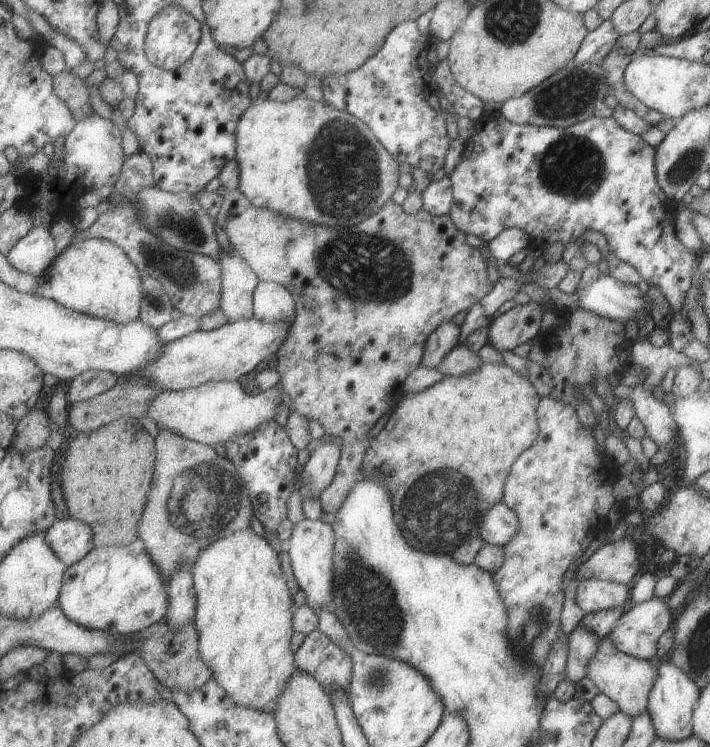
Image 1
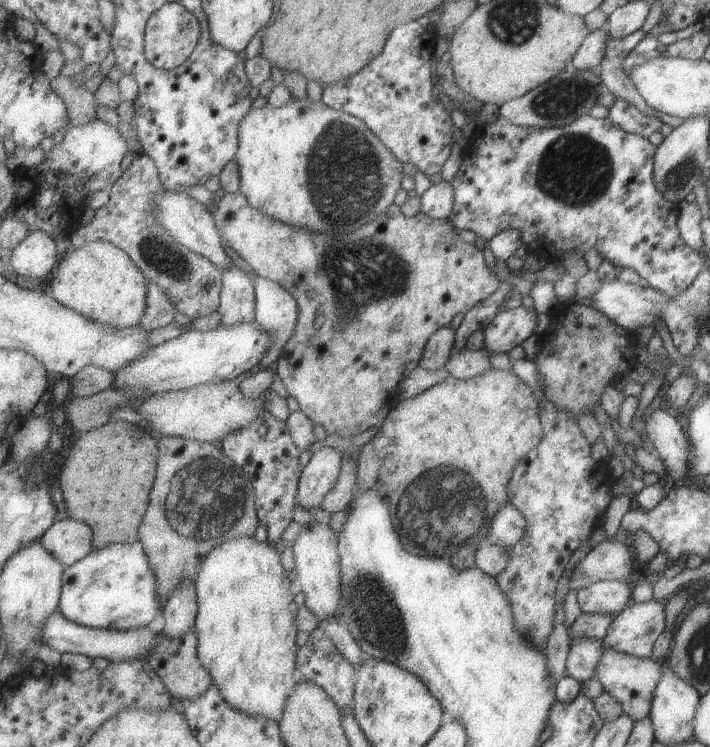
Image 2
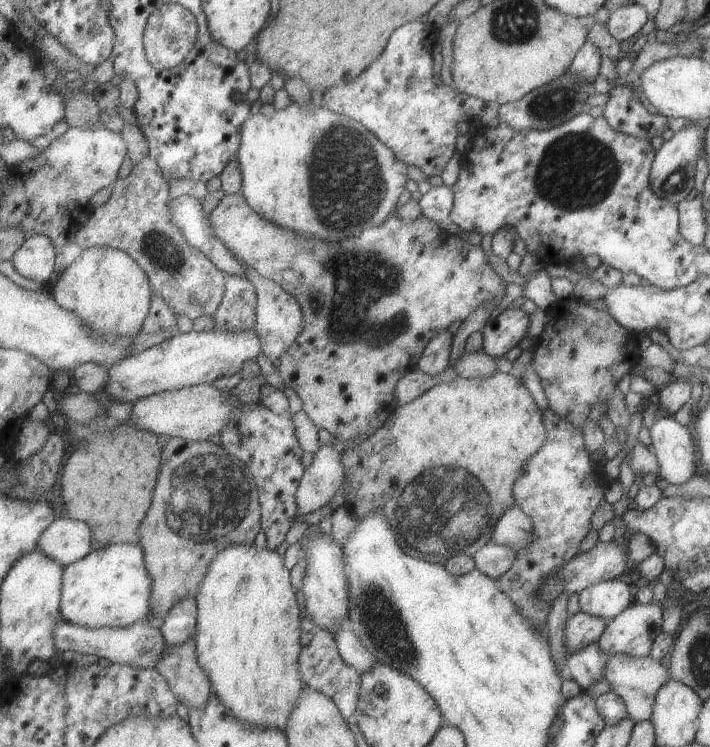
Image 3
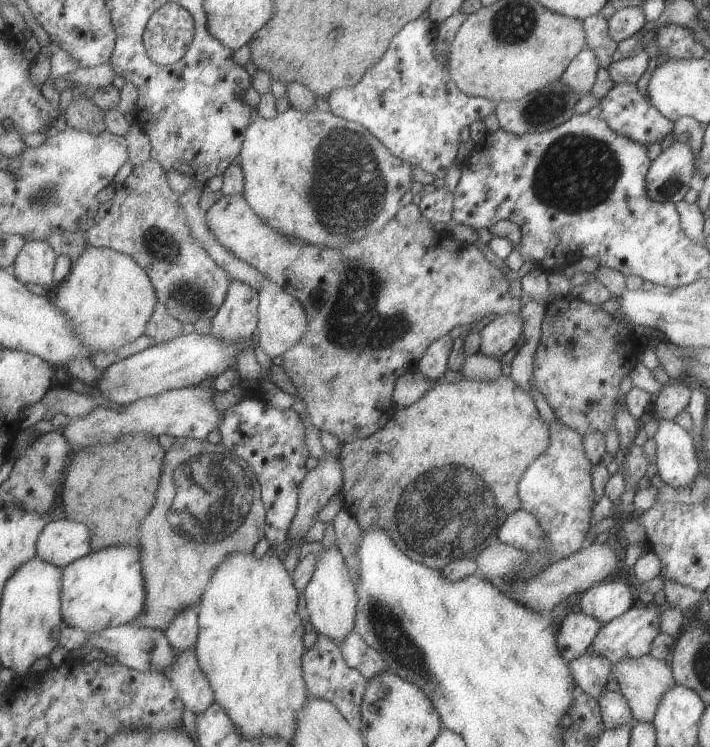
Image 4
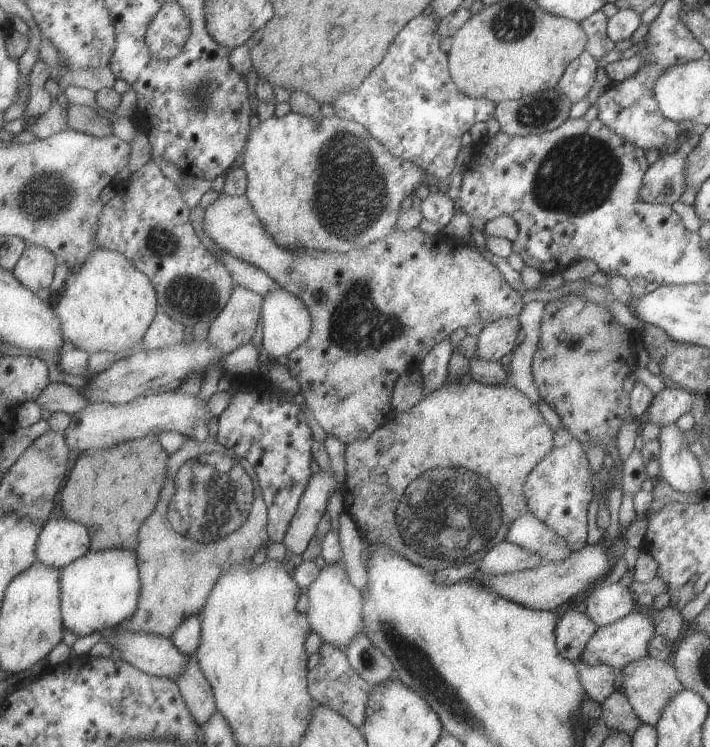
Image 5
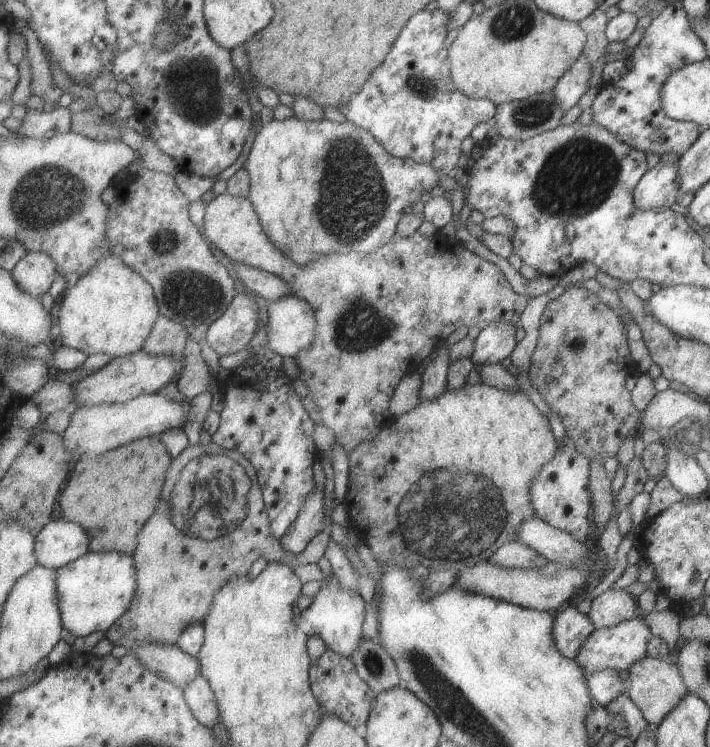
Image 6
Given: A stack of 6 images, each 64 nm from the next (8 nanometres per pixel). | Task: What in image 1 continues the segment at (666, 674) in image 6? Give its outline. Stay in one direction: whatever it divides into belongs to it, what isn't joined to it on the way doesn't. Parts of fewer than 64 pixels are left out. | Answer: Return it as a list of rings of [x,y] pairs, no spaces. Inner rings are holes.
[[[607,637],[600,639],[597,652],[593,654],[593,658],[587,664],[586,677],[593,681],[598,692],[611,698],[617,704],[618,710],[630,717],[647,712],[647,699],[656,676],[655,660],[638,659],[624,652],[619,652],[619,650],[615,650],[615,646]]]

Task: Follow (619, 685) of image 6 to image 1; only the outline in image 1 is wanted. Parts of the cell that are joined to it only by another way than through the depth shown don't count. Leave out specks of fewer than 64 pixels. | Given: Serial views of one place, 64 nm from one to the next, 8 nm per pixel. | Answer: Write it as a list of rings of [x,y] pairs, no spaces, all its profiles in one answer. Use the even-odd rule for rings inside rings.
[[[578,624],[568,634],[565,678],[569,682],[579,682],[587,676],[587,664],[599,648],[600,638]]]

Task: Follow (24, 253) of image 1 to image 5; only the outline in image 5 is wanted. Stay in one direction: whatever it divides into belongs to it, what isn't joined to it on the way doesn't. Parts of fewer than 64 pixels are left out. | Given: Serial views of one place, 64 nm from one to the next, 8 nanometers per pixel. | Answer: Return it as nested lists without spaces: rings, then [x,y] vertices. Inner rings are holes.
[[[28,246],[25,254],[12,270],[19,282],[37,292],[49,288],[55,280],[58,260],[54,252],[45,246]]]

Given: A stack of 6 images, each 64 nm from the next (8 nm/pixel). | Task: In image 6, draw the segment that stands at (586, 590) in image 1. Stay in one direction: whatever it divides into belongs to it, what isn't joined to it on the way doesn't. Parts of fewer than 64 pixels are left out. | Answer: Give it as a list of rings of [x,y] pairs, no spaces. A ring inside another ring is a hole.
[[[608,588],[590,600],[588,617],[594,628],[615,626],[639,614],[632,595],[623,589]]]

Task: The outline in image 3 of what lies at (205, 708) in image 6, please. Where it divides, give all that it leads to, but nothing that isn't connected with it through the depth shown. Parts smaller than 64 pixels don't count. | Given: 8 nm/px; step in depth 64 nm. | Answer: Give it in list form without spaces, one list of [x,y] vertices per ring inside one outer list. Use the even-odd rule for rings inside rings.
[[[197,637],[181,646],[167,645],[157,670],[167,678],[180,702],[188,708],[205,708],[214,693],[211,679],[198,659]]]

